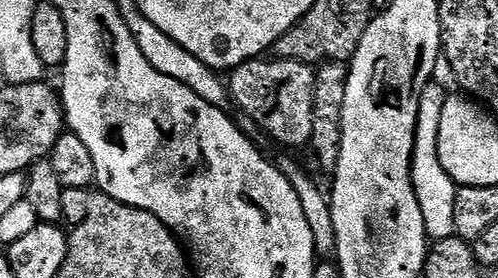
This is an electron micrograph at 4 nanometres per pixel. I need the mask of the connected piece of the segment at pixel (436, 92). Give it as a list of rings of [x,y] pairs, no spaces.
[[[430,80],[423,88],[419,96],[419,116],[411,164],[411,184],[415,188],[415,200],[419,200],[419,212],[423,212],[425,232],[432,241],[455,235],[455,196],[458,185],[451,180],[451,176],[447,176],[443,164],[439,164],[439,120],[443,117],[446,97],[447,91],[437,80]]]

